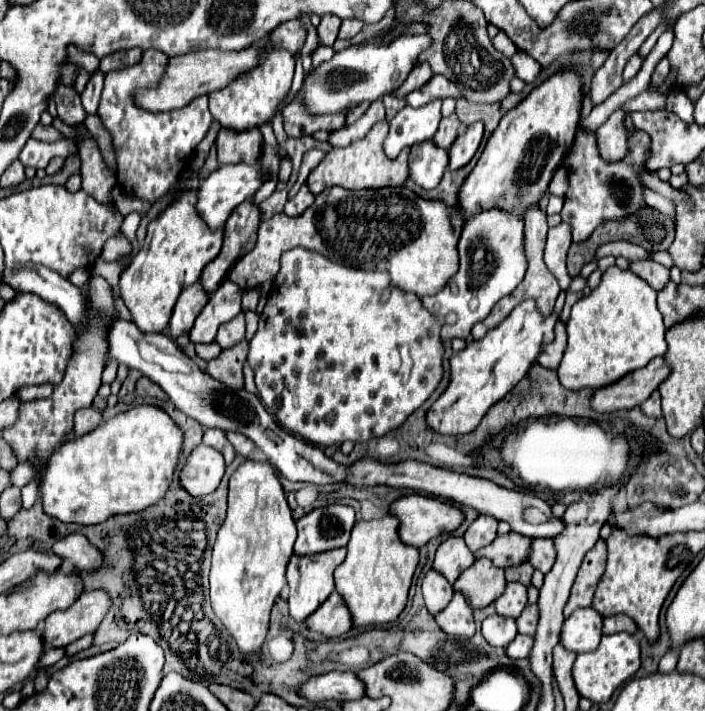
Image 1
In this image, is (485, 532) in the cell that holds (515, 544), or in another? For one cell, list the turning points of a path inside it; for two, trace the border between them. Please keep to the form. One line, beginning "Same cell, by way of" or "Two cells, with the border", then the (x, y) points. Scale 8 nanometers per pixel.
Two cells, with the border (473, 552), (479, 551), (481, 548), (487, 547), (488, 545), (490, 545), (490, 543), (493, 543), (496, 540), (497, 536), (499, 536)

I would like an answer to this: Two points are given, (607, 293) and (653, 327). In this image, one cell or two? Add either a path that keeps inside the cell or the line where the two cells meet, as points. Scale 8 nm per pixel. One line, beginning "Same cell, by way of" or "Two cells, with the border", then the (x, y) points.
Same cell, by way of (607, 306), (635, 308)

